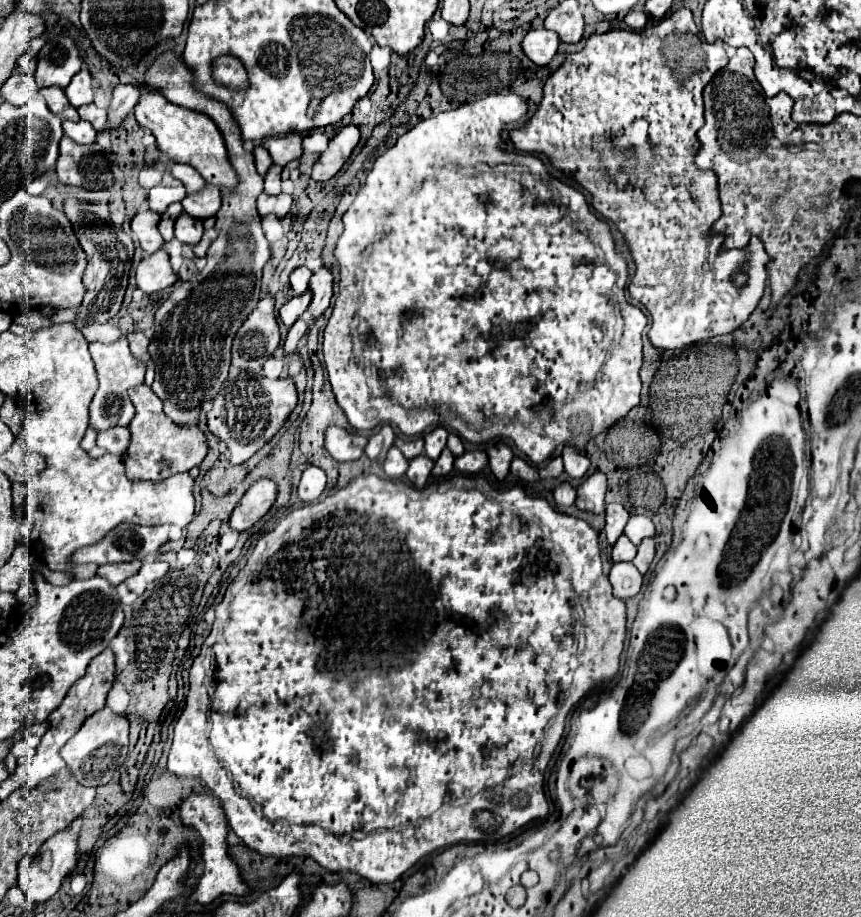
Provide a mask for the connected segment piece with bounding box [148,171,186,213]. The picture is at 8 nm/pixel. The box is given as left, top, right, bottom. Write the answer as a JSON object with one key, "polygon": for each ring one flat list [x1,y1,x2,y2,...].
{"polygon":[[166,171,162,181,148,191,148,207,154,213,164,213,168,205,182,201,182,197,186,197,184,185,180,181,176,181,174,177,170,177,170,173]]}

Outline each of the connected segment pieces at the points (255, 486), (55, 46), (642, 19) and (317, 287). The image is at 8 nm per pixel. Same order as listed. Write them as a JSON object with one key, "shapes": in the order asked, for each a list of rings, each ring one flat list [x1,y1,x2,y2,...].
{"shapes":[[[258,479,256,483,252,483,252,487,244,493,242,501,236,505,236,509,230,517,230,527,234,531,250,529,274,505,276,493,278,493,278,489,272,479]],[[68,33,48,37,46,45,38,53,36,83,40,87,68,87,70,79,80,71,82,57]],[[630,11,624,21,626,21,626,25,630,25,632,29,642,29,642,27,646,27,648,17,646,17,644,11]],[[326,267,318,269,318,271,312,275,312,279,310,279,312,303,310,303,308,309,306,309,308,319,316,321,316,319,320,319,320,317,324,315,324,311,328,309,330,299,332,299,332,293,334,293,334,289,332,289,332,279,334,279,334,277,332,277,330,269,326,269]]]}

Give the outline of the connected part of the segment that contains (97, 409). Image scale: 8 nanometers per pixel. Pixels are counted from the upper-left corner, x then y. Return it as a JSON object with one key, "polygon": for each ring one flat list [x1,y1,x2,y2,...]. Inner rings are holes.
{"polygon":[[120,337,112,345,90,343,90,355,94,359,94,365,98,371,98,381,100,381,100,387,90,405,90,425,98,431,110,429,114,425,128,425,130,419,134,417,134,405,128,397,128,389,144,383,146,365,130,355,128,341,124,337]]}

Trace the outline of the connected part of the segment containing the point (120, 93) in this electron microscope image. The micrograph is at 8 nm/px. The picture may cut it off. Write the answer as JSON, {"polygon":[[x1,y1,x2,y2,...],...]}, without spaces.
{"polygon":[[116,85,110,107,108,107,108,117,110,117,110,129,116,129,122,119,134,109,138,103,140,89,136,85]]}

